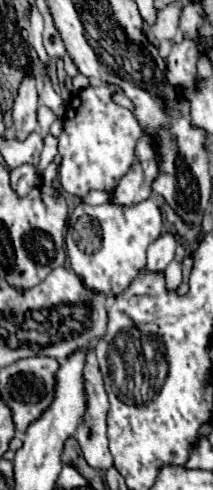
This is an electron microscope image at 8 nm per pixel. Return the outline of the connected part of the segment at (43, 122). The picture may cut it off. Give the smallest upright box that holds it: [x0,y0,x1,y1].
[38,107,56,137]

